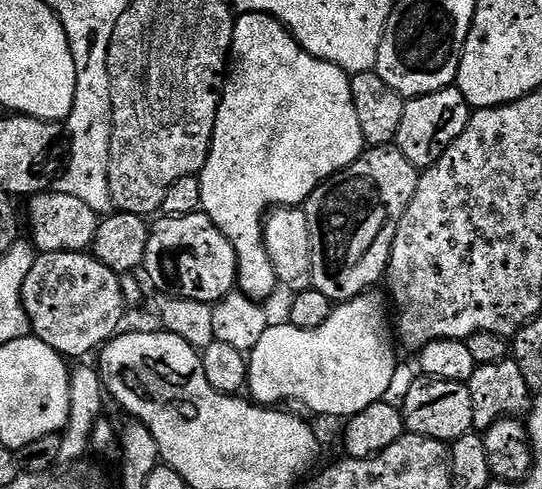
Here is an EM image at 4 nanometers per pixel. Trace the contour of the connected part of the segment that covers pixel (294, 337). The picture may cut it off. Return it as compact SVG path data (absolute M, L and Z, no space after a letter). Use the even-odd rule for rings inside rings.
M361 295L353 301L337 304L330 319L326 319L322 327L299 329L287 323L269 324L262 339L259 339L248 357L246 389L247 392L252 392L251 400L265 407L276 407L284 403L280 401L301 401L316 413L341 419L353 417L358 411L366 411L366 407L370 407L375 401L382 401L398 364L397 346L394 344L389 306L384 306L378 298L372 296Z

